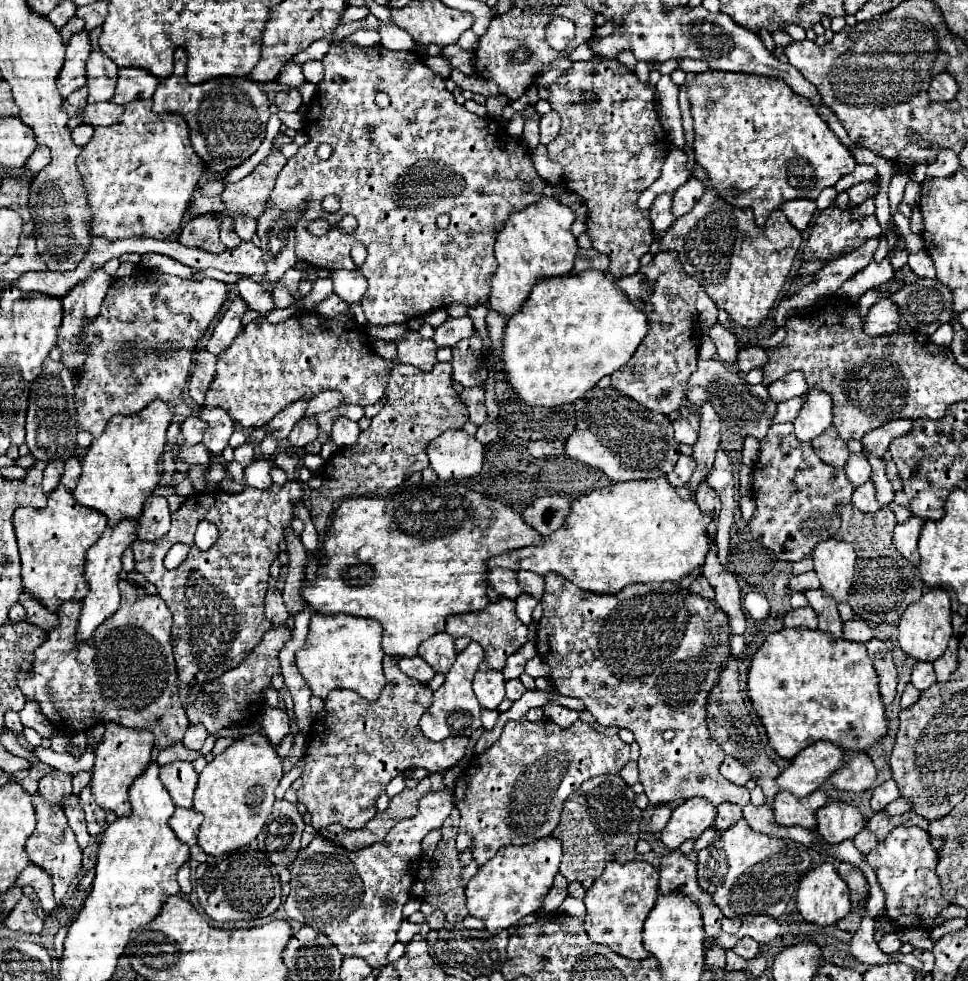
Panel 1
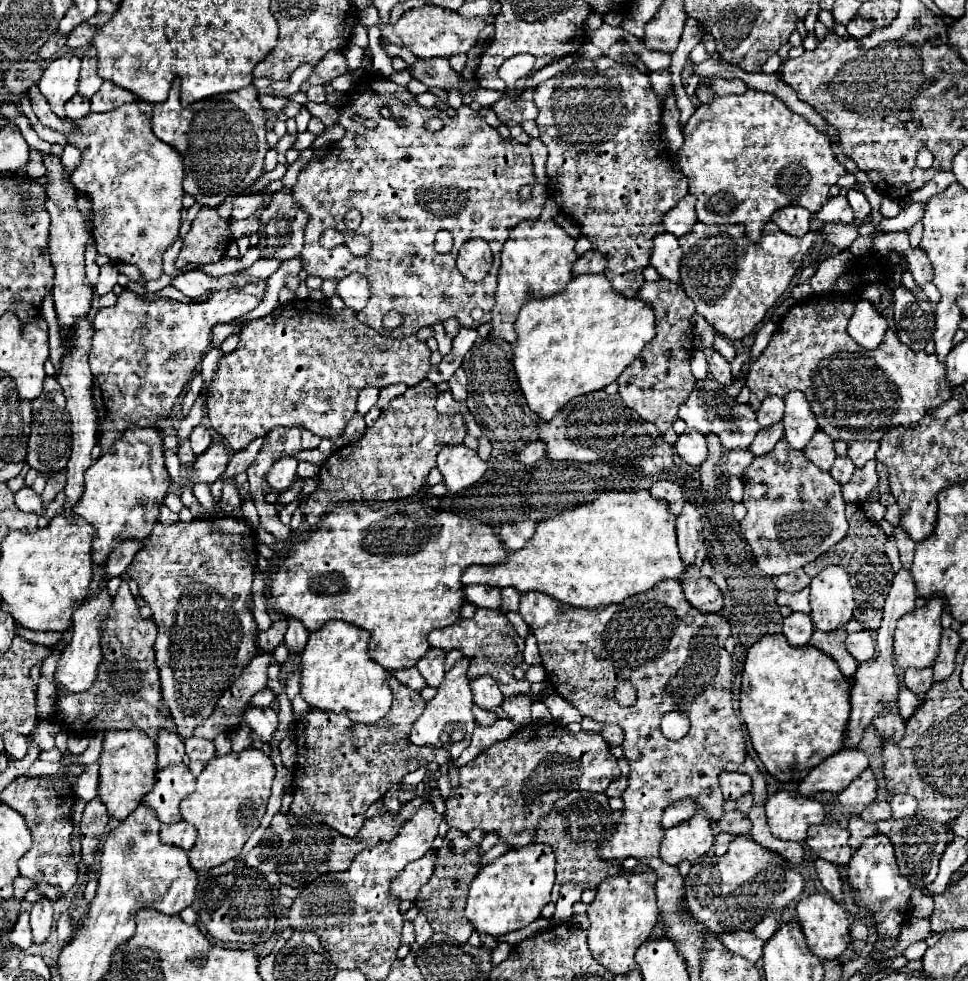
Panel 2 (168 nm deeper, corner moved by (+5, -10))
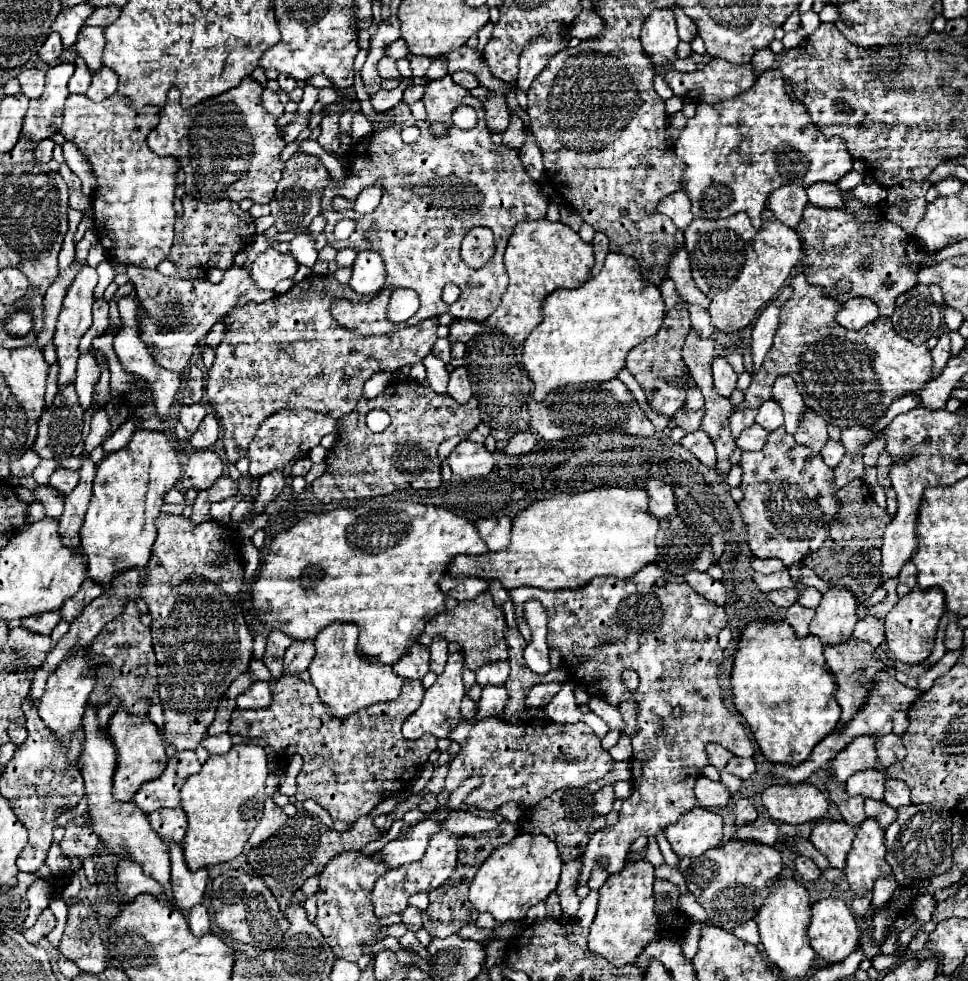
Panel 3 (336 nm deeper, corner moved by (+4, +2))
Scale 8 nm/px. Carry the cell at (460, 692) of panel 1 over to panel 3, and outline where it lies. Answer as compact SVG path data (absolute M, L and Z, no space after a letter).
M452 653L448 657L448 663L446 663L446 669L442 675L438 675L436 683L426 689L426 695L424 695L424 701L422 705L404 721L402 725L402 735L406 739L418 739L422 737L424 733L432 733L436 735L438 739L442 737L448 737L464 719L462 719L462 713L460 713L460 703L464 699L464 685L462 685L462 671L464 671L464 655L462 653Z

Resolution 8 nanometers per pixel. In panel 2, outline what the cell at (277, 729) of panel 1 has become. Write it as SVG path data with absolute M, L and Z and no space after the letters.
M249 707L243 713L247 725L253 729L255 737L269 743L277 729L277 711L273 707Z

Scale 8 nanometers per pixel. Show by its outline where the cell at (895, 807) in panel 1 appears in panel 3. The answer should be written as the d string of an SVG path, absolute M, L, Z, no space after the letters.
M888 779L884 801L888 801L888 805L892 805L894 809L910 805L911 798L908 785L904 785L900 779Z

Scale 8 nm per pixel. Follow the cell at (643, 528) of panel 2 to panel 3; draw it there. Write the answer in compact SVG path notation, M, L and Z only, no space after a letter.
M596 487L578 495L556 495L544 501L532 503L512 521L512 541L502 551L488 551L484 555L458 555L452 559L450 575L498 579L508 591L526 585L544 591L580 589L592 577L618 577L628 579L636 575L644 565L660 559L660 547L656 545L656 533L660 531L660 519L648 513L648 491L642 487Z

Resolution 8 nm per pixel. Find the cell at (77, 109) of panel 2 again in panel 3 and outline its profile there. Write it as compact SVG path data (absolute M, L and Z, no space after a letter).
M78 57L78 59L76 59L76 71L74 71L74 75L72 75L70 83L68 83L68 91L70 91L70 93L80 93L80 95L84 95L86 89L88 89L88 85L90 85L90 79L92 79L92 73L88 71L86 63Z

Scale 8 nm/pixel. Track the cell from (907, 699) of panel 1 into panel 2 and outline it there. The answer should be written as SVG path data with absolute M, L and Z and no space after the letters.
M905 685L901 687L897 701L899 701L899 711L901 711L901 715L903 715L905 719L909 719L909 717L915 713L915 709L919 707L917 695L915 695L913 691L909 691Z

